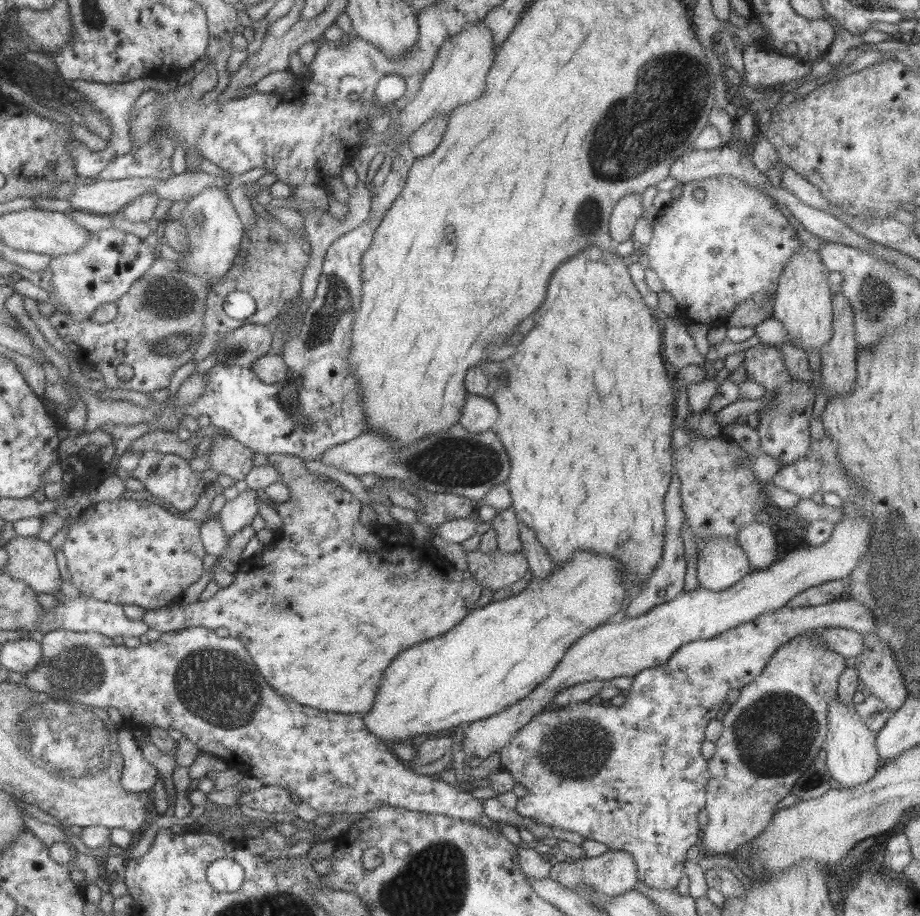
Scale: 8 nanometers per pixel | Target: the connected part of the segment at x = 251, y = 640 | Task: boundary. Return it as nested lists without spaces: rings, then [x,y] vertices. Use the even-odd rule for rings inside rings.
[[[272,454],[268,456],[268,465],[274,467],[280,472],[280,481],[290,489],[290,500],[284,503],[278,503],[275,510],[283,518],[284,530],[275,533],[275,540],[271,542],[272,548],[256,554],[251,559],[244,559],[240,570],[234,574],[235,579],[232,584],[220,590],[210,599],[206,601],[197,601],[187,605],[181,605],[178,602],[168,607],[160,607],[154,610],[146,611],[143,621],[149,628],[158,629],[161,633],[177,631],[182,628],[202,627],[207,629],[227,628],[229,635],[238,639],[242,645],[246,647],[249,655],[253,658],[254,664],[258,666],[258,672],[267,680],[267,683],[282,692],[288,694],[292,700],[304,704],[304,706],[312,706],[324,712],[339,712],[342,714],[356,714],[363,716],[371,711],[376,701],[376,694],[380,688],[380,680],[384,670],[390,666],[392,658],[396,658],[402,650],[410,648],[424,642],[428,639],[434,639],[449,630],[452,630],[468,613],[475,608],[475,604],[481,597],[483,586],[474,578],[471,572],[460,570],[453,566],[450,562],[444,560],[436,553],[435,548],[424,544],[424,541],[416,538],[414,533],[402,532],[398,530],[384,530],[384,526],[379,523],[371,523],[368,526],[360,523],[361,503],[354,496],[344,490],[342,486],[332,480],[324,480],[325,476],[314,474],[306,468],[306,462],[298,456],[290,454]],[[398,552],[396,562],[390,560],[391,554]]]

